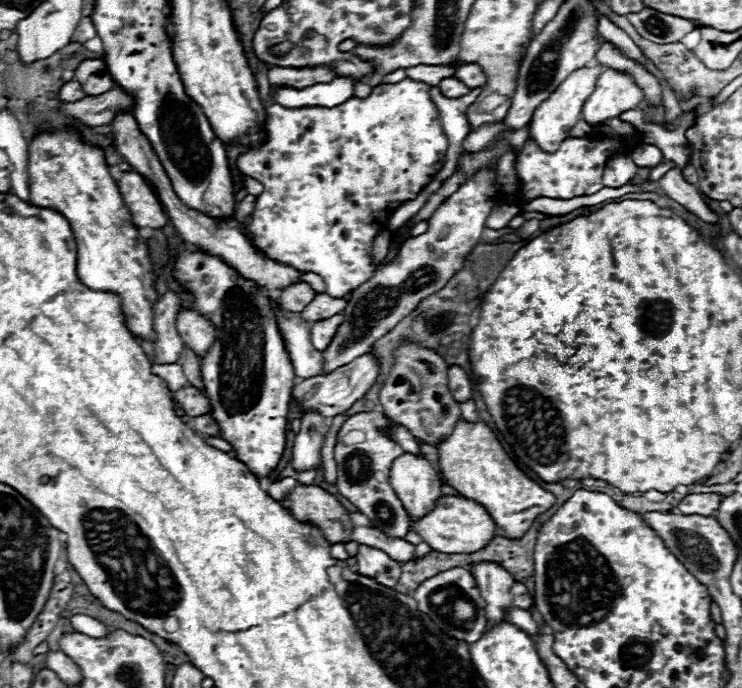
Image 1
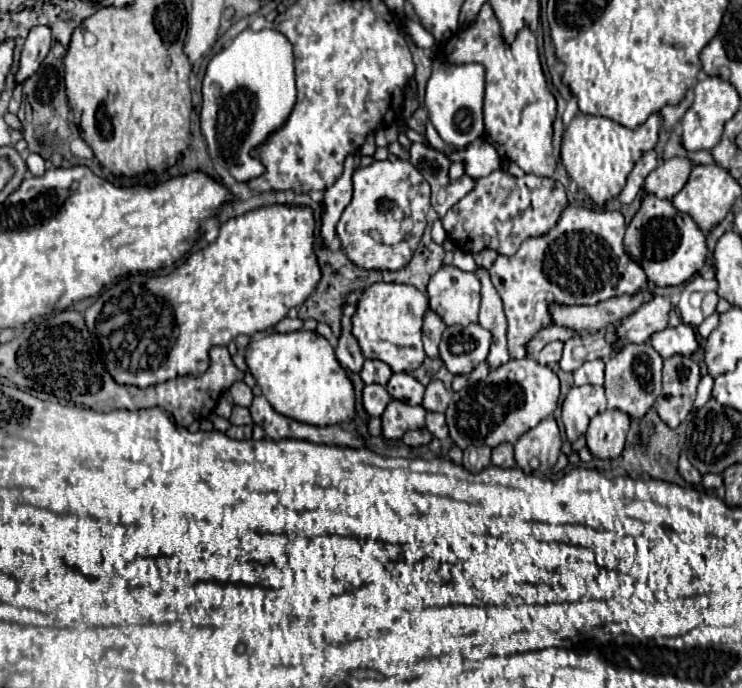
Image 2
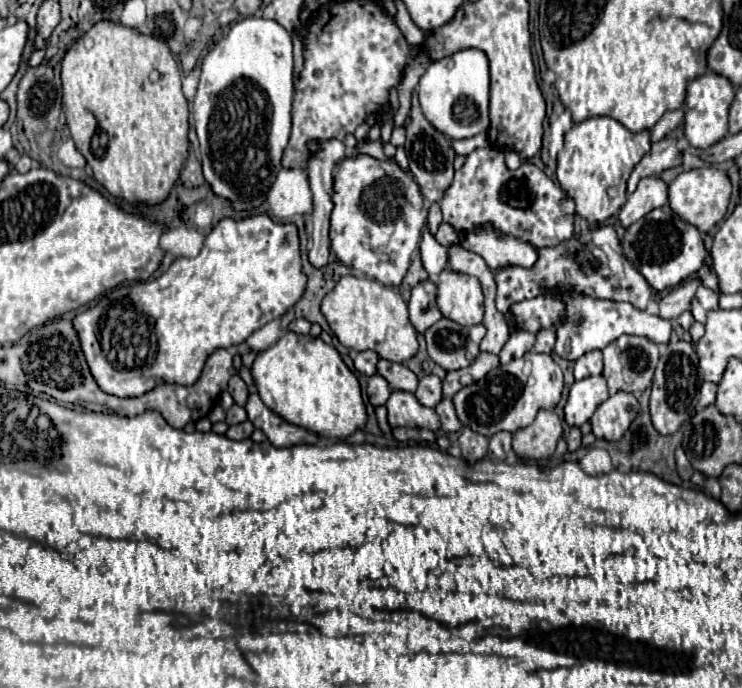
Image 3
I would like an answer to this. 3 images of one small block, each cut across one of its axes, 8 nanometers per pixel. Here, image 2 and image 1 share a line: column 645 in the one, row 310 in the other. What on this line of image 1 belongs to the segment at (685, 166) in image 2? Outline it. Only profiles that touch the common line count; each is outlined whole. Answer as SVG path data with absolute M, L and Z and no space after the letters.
M182 310L178 314L176 326L178 326L178 332L180 332L184 344L188 348L192 348L194 354L204 358L204 354L212 348L212 344L216 340L214 324L210 320L206 320L202 314L198 314L196 310Z

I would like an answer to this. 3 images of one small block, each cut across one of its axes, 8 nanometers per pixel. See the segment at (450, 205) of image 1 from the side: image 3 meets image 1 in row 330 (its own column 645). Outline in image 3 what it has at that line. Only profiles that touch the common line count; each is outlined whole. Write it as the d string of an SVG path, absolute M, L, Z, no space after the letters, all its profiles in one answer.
M624 334L618 340L610 342L602 352L604 352L604 372L602 374L608 380L610 394L614 394L618 390L640 394L652 384L652 376L654 376L654 370L658 364L658 346L652 340L648 340L644 336Z

